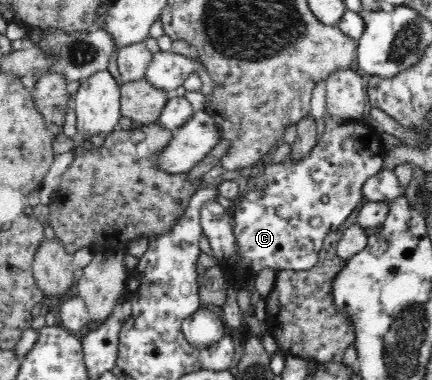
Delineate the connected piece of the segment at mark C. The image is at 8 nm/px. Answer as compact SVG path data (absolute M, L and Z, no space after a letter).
M325 118L326 131L307 155L299 159L286 156L283 161L274 161L274 153L268 153L259 160L263 185L245 193L243 199L232 206L233 236L235 236L234 257L237 265L221 265L222 272L229 280L236 281L238 290L248 279L256 278L263 269L303 271L317 265L320 251L327 234L337 232L339 227L353 214L361 201L360 187L366 179L380 173L386 155L380 143L379 133L361 121L335 123Z

